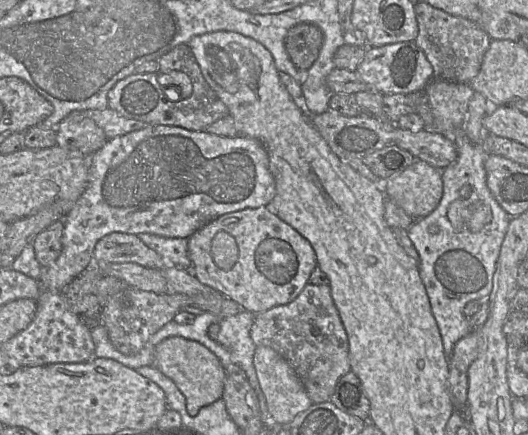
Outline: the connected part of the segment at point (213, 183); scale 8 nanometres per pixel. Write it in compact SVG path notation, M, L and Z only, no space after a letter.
M155 125L109 139L90 157L87 186L63 219L61 253L53 264L41 266L39 284L42 289L61 293L77 275L92 265L96 243L110 233L150 233L188 239L221 215L267 206L275 192L268 153L264 145L254 138L221 137L206 130L192 131L177 126Z

